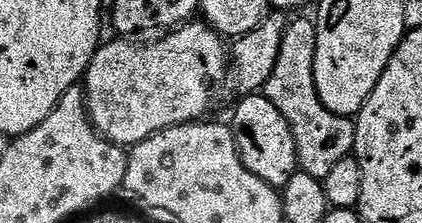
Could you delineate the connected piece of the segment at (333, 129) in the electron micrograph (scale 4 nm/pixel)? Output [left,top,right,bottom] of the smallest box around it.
[262,19,356,181]

